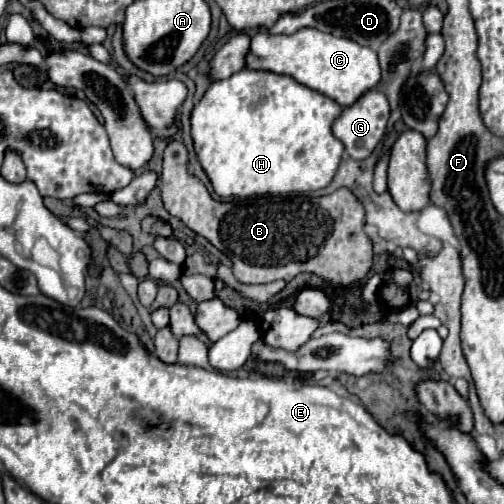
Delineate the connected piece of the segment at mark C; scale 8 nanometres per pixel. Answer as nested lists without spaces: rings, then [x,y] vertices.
[[[304,28],[296,34],[256,32],[246,54],[246,68],[290,76],[296,82],[332,98],[340,106],[354,104],[366,90],[376,88],[380,82],[380,64],[372,48],[360,46],[348,38],[324,34],[316,28]]]

